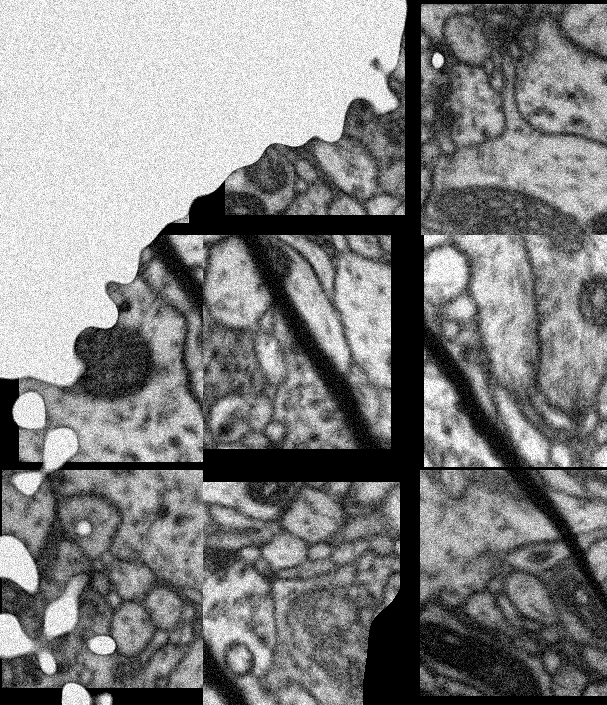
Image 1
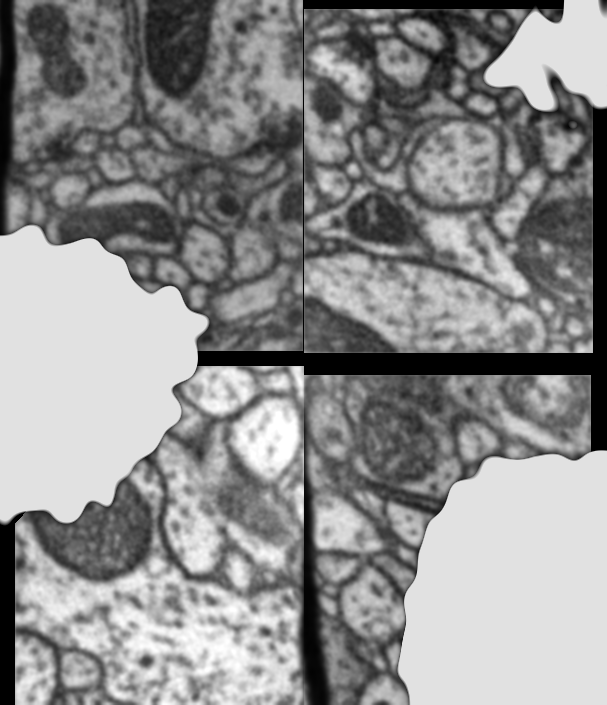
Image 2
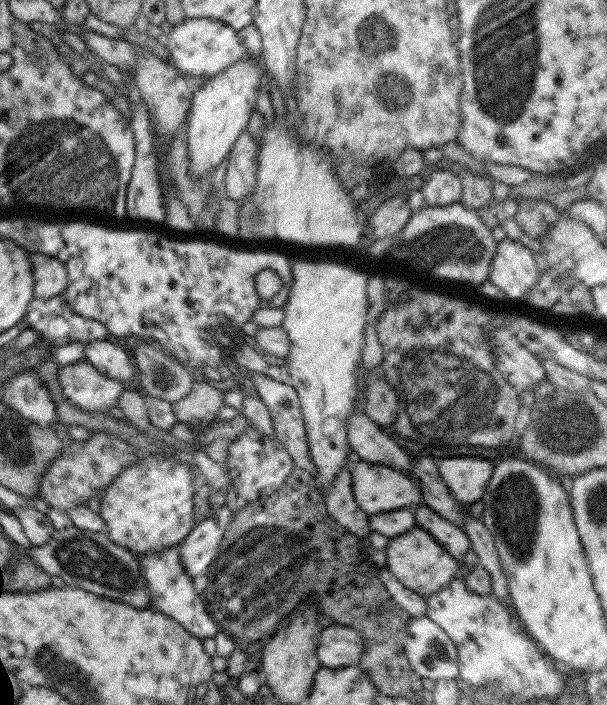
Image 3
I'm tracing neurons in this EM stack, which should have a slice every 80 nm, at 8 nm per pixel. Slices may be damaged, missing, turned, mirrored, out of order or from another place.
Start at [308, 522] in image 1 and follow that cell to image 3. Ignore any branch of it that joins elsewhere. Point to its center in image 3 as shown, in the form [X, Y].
[514, 268]

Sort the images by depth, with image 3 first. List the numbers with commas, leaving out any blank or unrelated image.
3, 2, 1

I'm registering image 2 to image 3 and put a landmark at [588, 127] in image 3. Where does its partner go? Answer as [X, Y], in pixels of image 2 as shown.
[267, 110]

